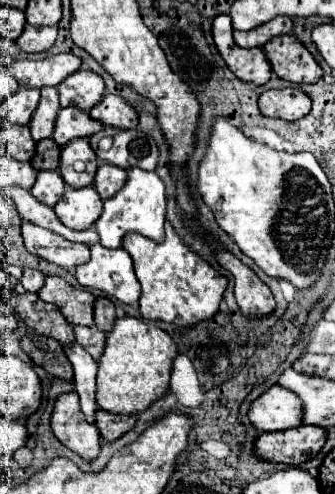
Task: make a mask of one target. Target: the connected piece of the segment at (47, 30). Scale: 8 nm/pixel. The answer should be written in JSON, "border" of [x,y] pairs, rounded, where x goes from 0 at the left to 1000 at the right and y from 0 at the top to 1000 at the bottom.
{"border":[[[75,51],[63,75],[51,79],[51,91],[75,107],[122,107],[140,103],[170,79],[170,55],[99,55]]]}

